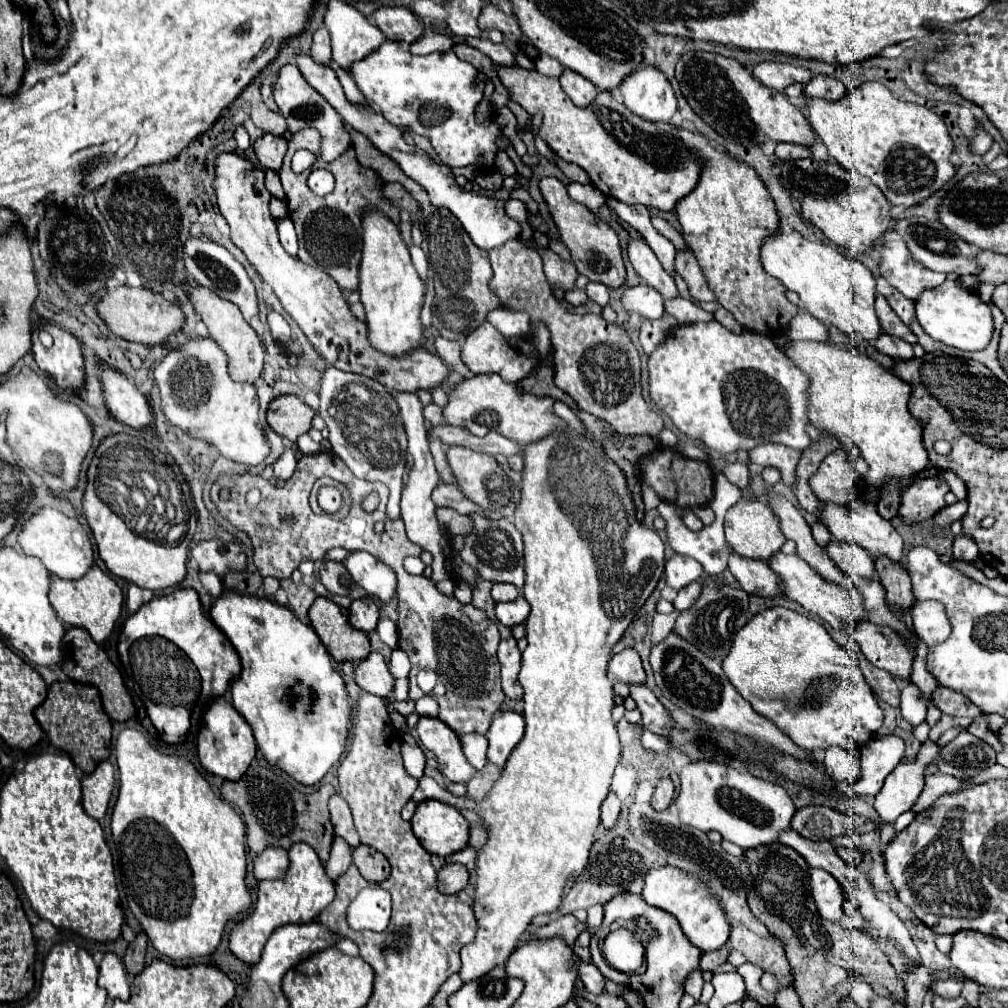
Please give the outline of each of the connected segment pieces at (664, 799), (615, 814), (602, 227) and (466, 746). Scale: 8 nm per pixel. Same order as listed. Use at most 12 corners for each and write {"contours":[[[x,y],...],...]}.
{"contours":[[[671,778],[657,782],[651,806],[657,812],[669,808],[675,796]],[[611,792],[601,806],[601,824],[613,828],[621,800]],[[557,178],[541,192],[579,274],[625,282],[617,232],[569,198]],[[463,734],[461,750],[473,768],[487,764],[487,738]]]}

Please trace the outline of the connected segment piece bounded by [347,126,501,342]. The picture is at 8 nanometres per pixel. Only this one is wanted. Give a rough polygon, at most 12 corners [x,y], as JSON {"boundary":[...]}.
{"boundary":[[349,126],[359,164],[423,208],[433,326],[463,342],[501,306],[487,252],[449,210]]}

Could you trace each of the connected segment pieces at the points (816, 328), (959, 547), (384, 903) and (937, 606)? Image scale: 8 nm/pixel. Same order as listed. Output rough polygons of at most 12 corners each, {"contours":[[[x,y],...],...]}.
{"contours":[[[809,312],[791,320],[791,340],[831,344],[829,328]],[[955,536],[953,556],[957,560],[973,560],[979,556],[973,538]],[[363,888],[347,908],[351,930],[383,932],[391,894]],[[915,602],[915,630],[927,646],[949,638],[941,602]]]}

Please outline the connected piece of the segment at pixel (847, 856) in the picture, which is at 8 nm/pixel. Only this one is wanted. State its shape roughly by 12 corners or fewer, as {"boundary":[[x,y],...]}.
{"boundary":[[837,846],[847,864],[859,866],[863,854],[851,846]]}

